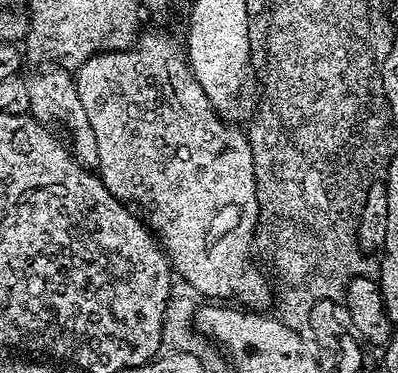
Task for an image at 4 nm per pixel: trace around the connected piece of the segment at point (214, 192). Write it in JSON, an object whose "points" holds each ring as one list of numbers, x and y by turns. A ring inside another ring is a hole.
{"points":[[150,30,147,32,139,33,138,41,134,43,133,46,130,47,129,50,108,50,105,54,94,54,89,60,83,64,83,66,79,66,76,71,76,81,78,84,78,91,80,92,80,104,84,104,84,112,88,114,88,124,92,128,93,135,96,136,96,156,98,157,98,164,96,167,96,173,106,187,108,188,108,192,112,192,112,196,116,196,120,201,129,204,131,207,137,208,144,215,144,221,147,226,150,227,154,232,155,238,158,239,158,244,161,246,162,250,166,254,166,259,170,262,173,273,180,275,184,280,188,280,188,284,192,284,192,288,196,290,198,295,200,295,203,299,206,300,230,300,230,297,239,298,241,305,243,307,249,308,251,311,258,312,262,309,266,308,266,305,269,302,272,302,272,282,269,277,265,273,261,274,260,271,257,270,256,267,250,263,250,250,252,254,252,247,255,245,255,231,258,229,258,221,259,221,259,209,258,209,258,196,257,196,257,178,254,175,254,164,253,164,253,152,252,148,249,146,249,140,247,135,237,130,234,126,229,126,226,123,227,119,223,117,223,115,219,114,217,110,215,110,214,106,208,100,208,96,204,96,204,88,200,88,200,84,194,79,194,73,190,70,190,63,186,61,186,52,181,41,178,42,173,38,170,34,165,34,162,30]]}

